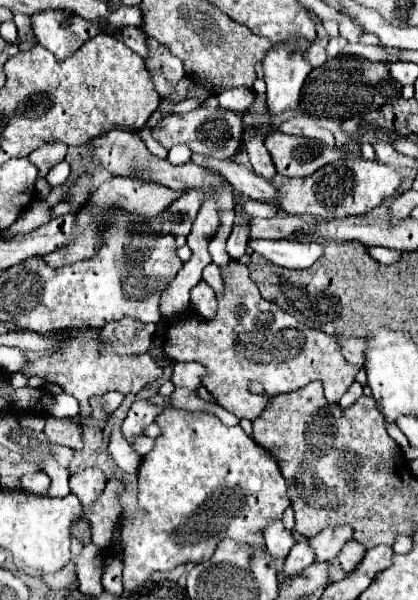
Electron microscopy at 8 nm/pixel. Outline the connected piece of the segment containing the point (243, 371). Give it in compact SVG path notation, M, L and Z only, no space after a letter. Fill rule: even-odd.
M231 261L223 267L223 281L225 293L217 295L217 317L211 321L197 317L177 319L167 331L163 353L177 363L197 361L207 365L209 375L203 379L205 389L213 393L223 409L239 419L255 419L269 397L295 391L315 379L323 381L327 401L337 403L359 371L345 361L337 339L307 329L307 325L279 309L275 303L259 297L259 289L249 279L245 265ZM253 381L259 381L267 389L267 395L249 393Z

